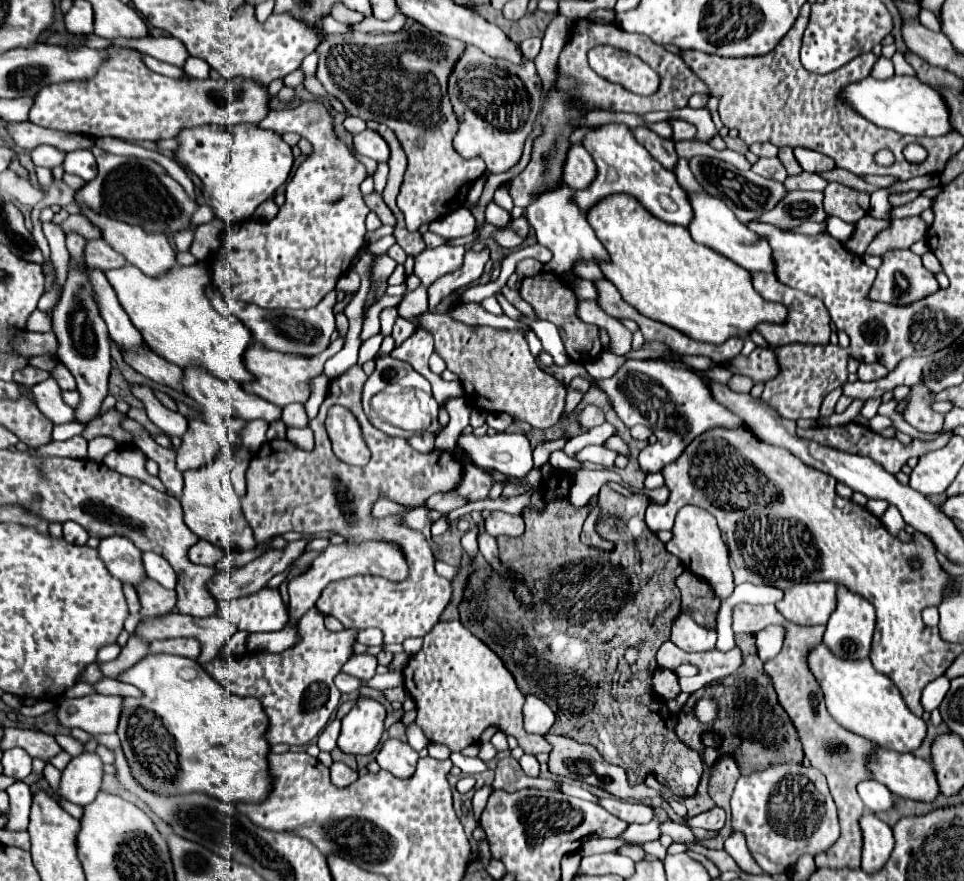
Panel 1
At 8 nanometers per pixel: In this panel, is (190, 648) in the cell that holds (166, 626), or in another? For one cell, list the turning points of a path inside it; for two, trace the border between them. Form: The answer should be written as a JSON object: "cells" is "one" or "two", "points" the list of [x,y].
{"cells":"two","points":[[149,643],[156,640],[167,640],[170,638],[196,639],[201,644],[201,654],[199,660]]}

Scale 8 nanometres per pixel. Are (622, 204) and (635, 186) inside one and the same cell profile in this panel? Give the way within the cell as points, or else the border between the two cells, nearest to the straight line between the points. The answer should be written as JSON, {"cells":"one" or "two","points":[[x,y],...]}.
{"cells":"two","points":[[586,214],[591,207],[605,200],[605,197],[625,194],[637,199],[651,215],[658,217],[661,221],[665,221],[669,225],[688,228]]}

